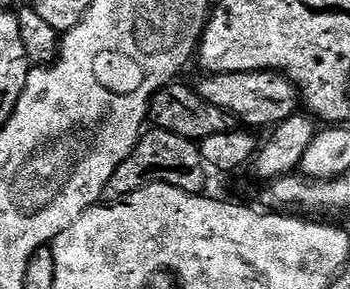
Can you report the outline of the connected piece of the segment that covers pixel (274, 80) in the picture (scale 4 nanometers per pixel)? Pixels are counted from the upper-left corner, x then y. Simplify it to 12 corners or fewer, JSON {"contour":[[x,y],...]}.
{"contour":[[272,70],[206,74],[204,100],[250,126],[299,113],[297,86]]}

